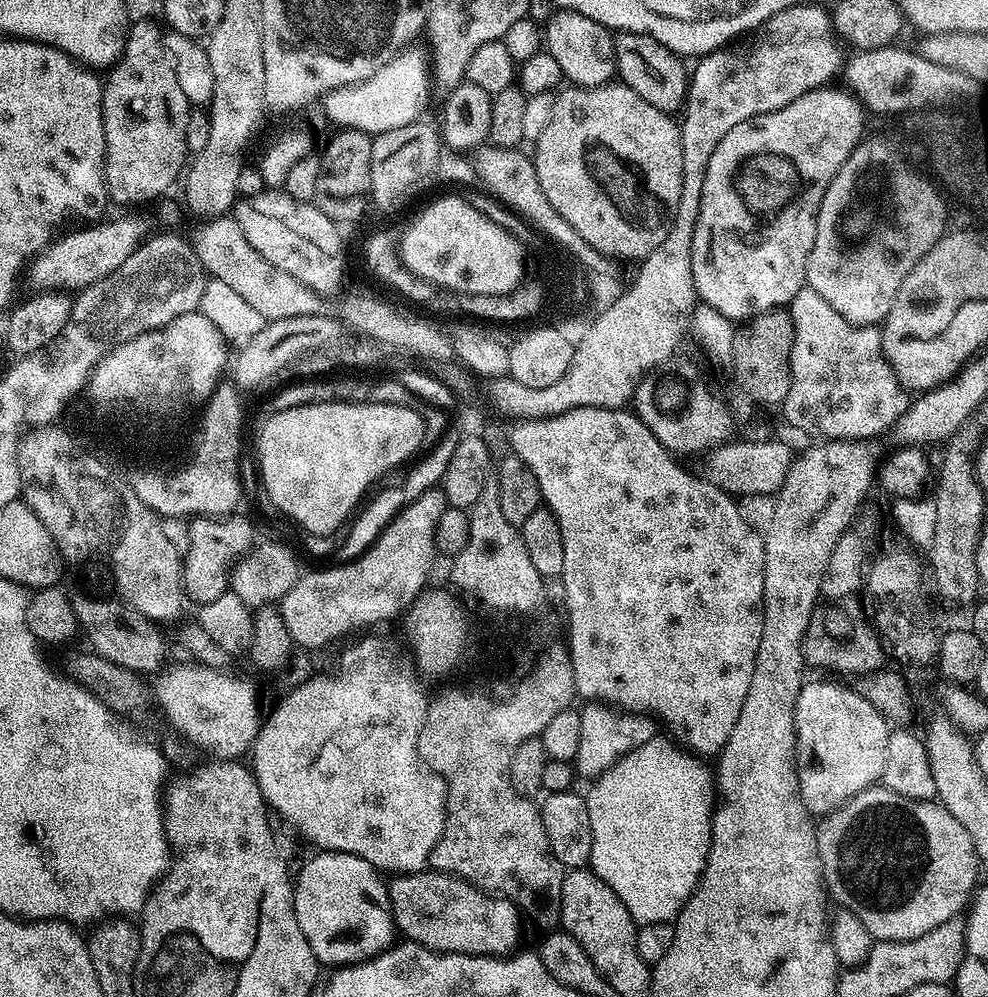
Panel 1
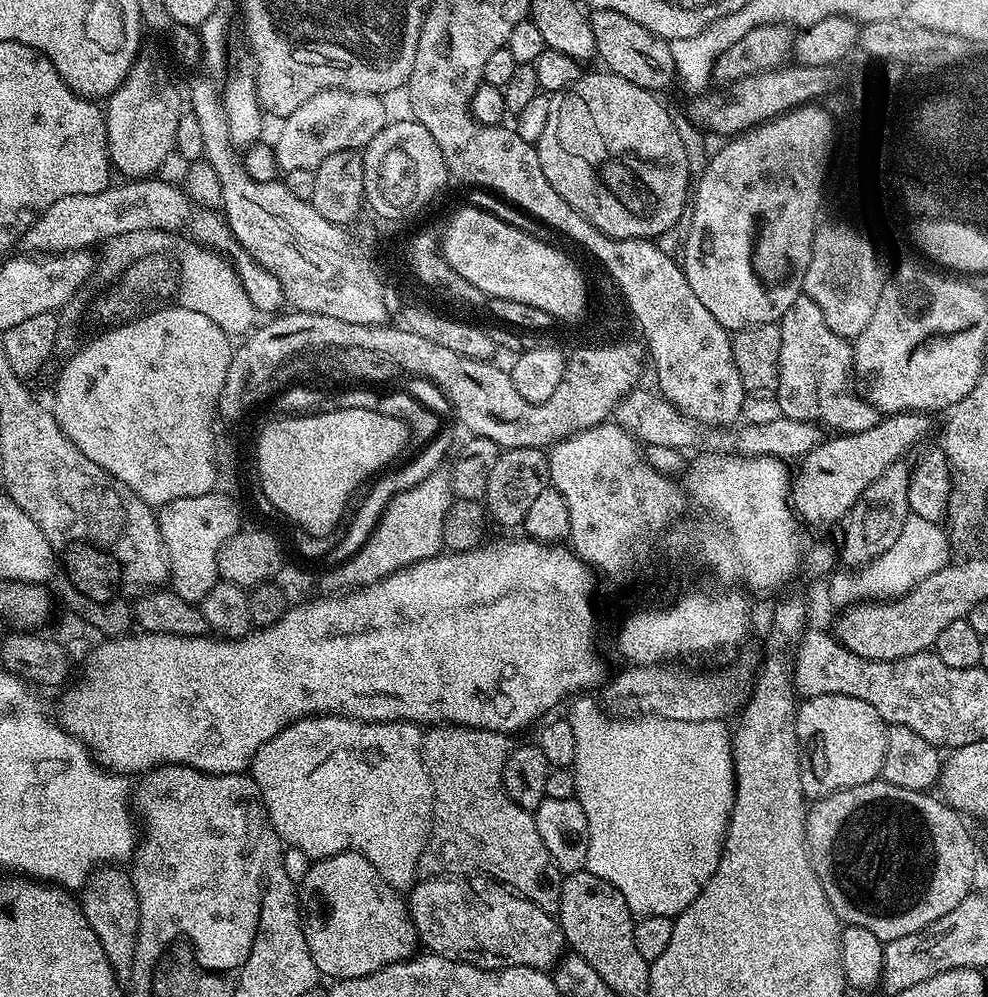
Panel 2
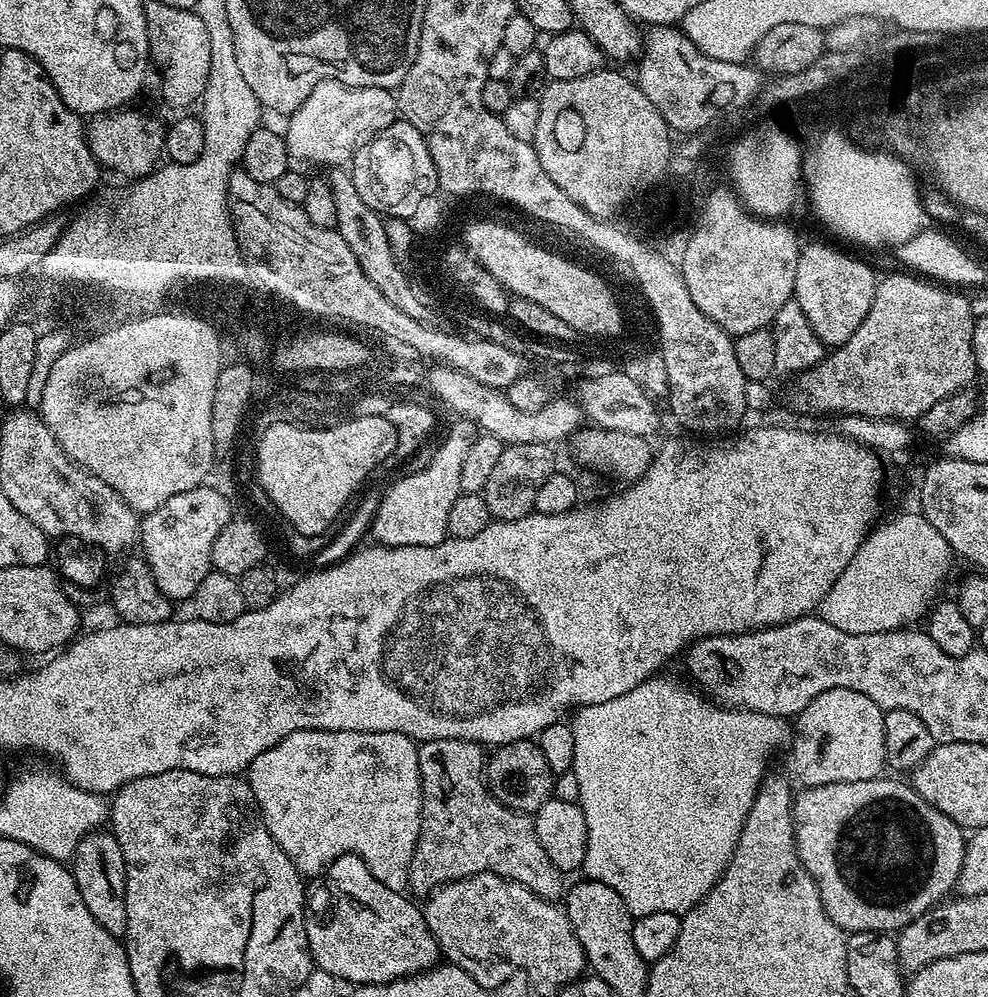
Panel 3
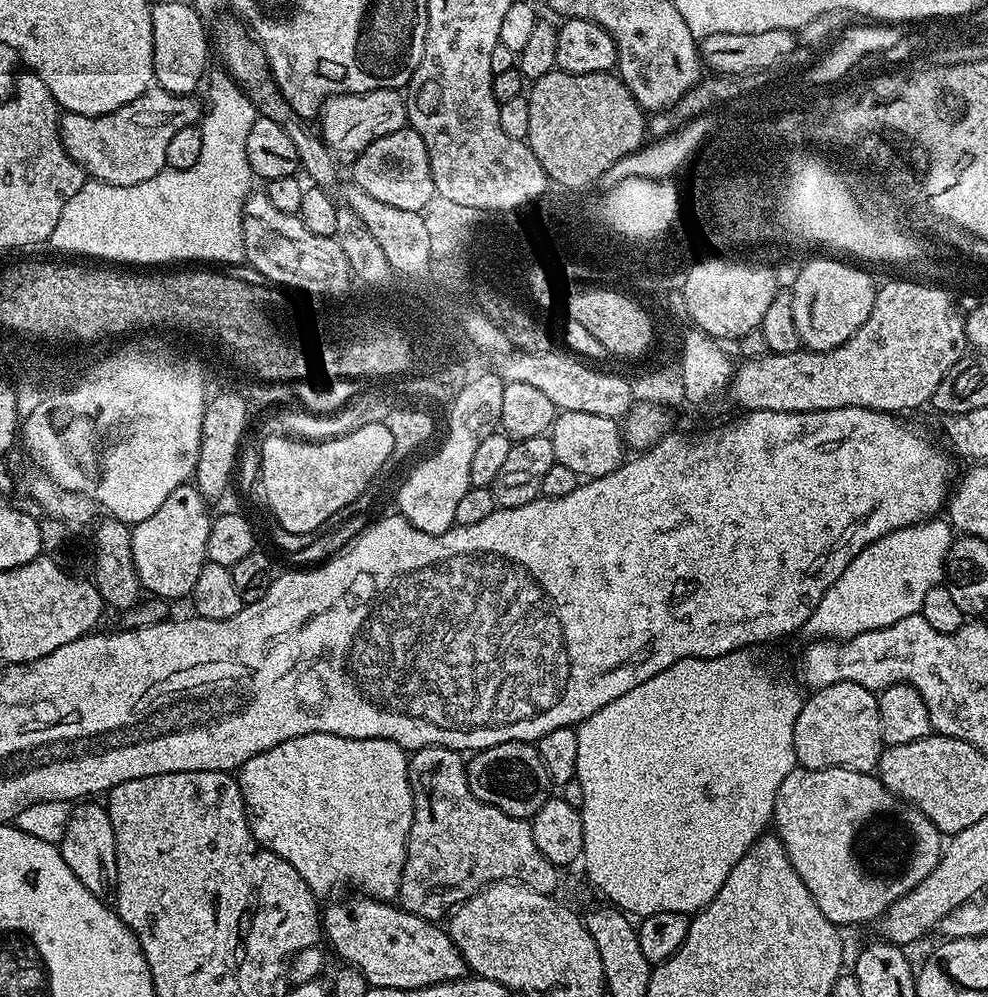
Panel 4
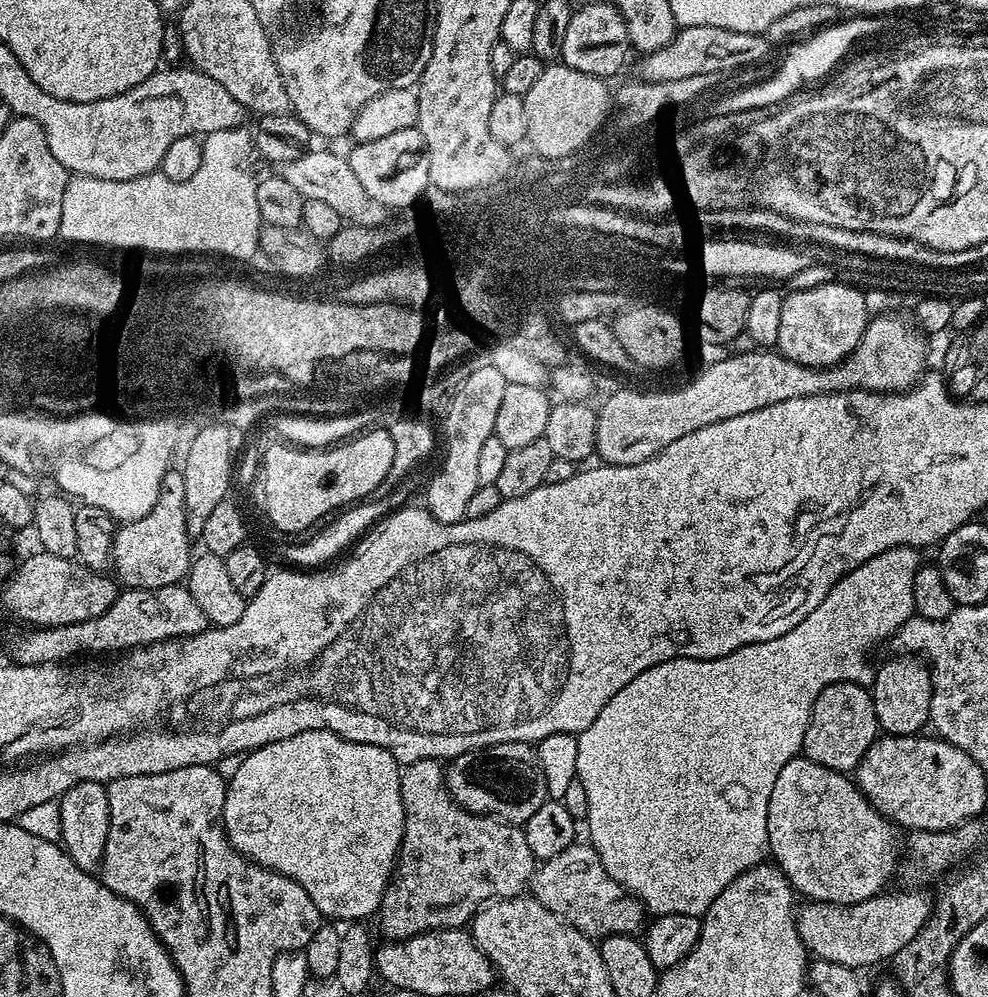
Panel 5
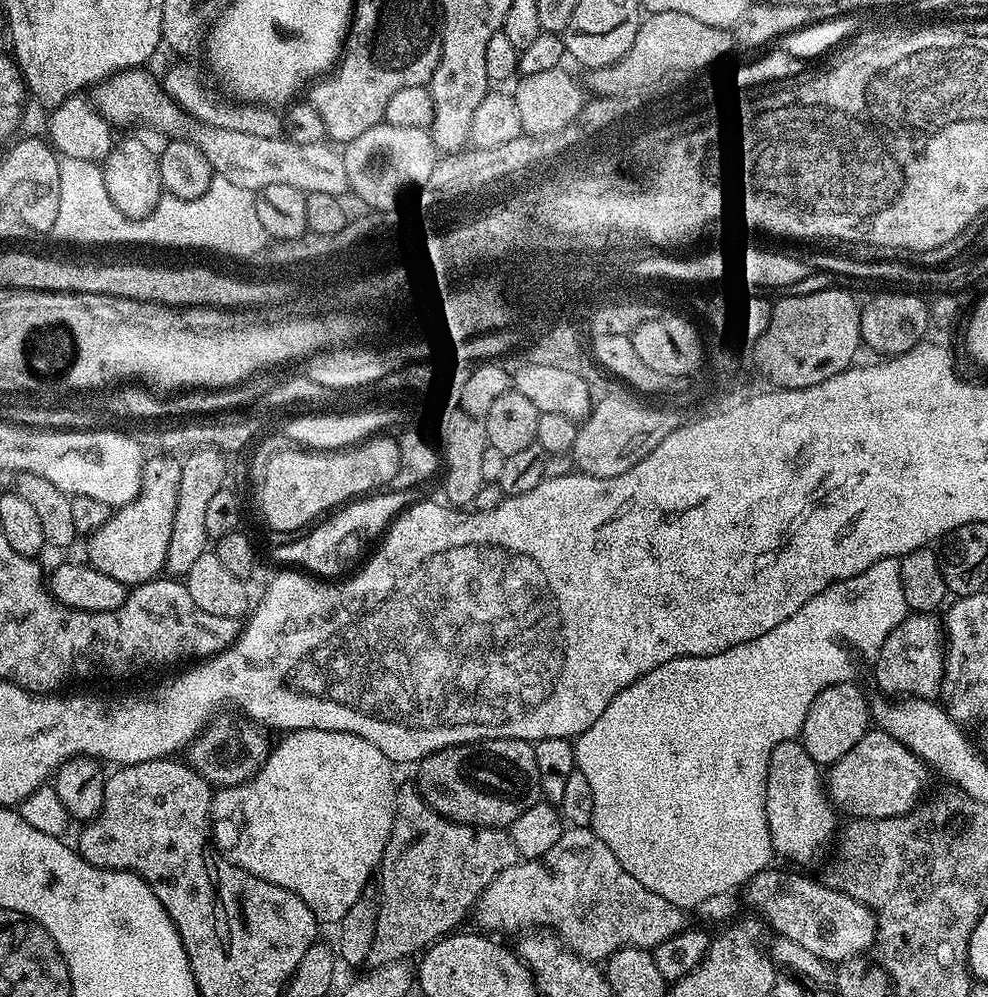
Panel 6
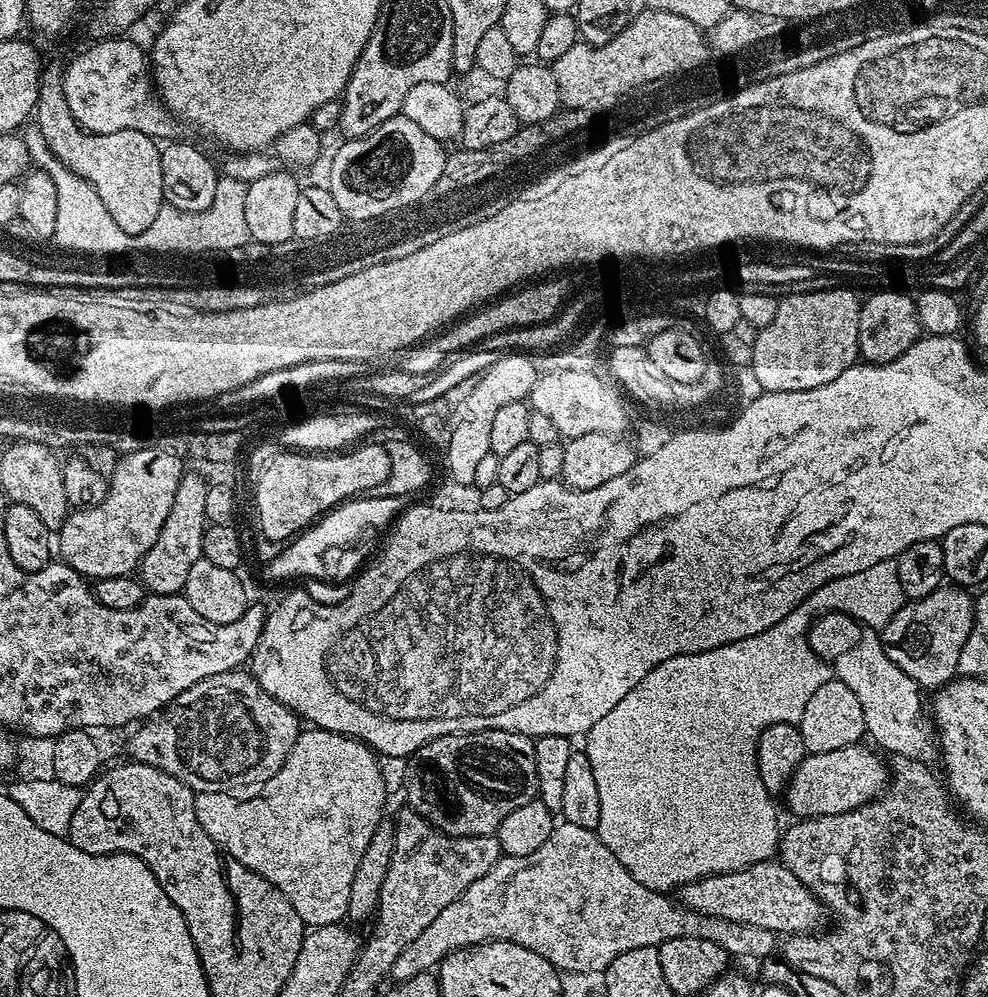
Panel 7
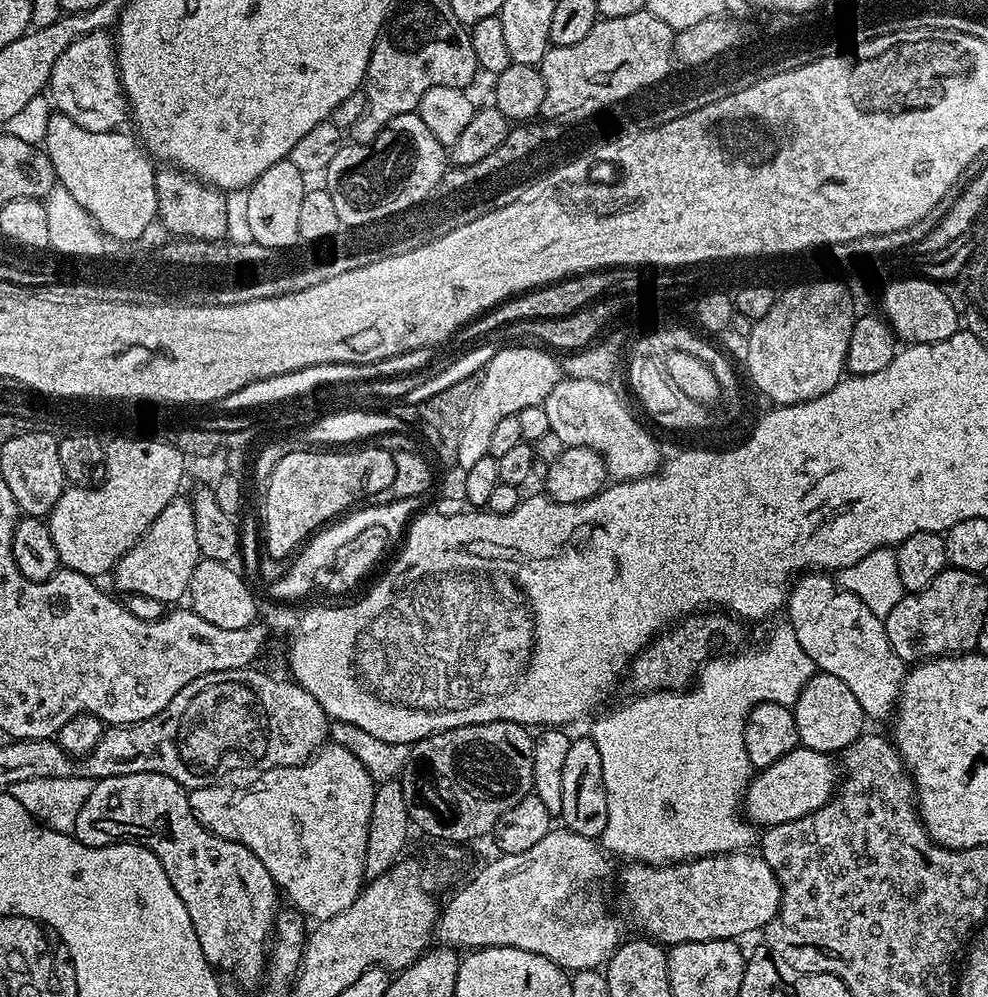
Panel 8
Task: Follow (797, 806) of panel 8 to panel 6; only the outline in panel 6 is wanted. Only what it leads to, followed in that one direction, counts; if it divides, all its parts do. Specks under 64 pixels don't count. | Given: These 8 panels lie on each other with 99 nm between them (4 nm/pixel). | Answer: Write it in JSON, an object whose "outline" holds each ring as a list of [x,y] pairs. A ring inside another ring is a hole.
{"outline":[[[872,726],[858,746],[854,746],[854,750],[842,754],[842,758],[838,758],[838,762],[827,769],[826,791],[828,799],[843,815],[845,812],[845,817],[857,820],[894,818],[912,811],[921,803],[928,776],[928,765],[923,764],[906,746],[902,746],[898,738],[890,738],[890,734]]]}

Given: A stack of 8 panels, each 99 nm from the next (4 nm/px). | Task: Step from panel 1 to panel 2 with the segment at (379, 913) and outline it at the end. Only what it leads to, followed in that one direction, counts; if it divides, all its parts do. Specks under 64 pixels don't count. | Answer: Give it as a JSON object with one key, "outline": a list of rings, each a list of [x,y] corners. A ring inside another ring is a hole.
{"outline":[[[339,852],[333,856],[325,856],[324,859],[315,861],[311,866],[313,868],[304,876],[304,885],[301,883],[298,888],[298,907],[304,926],[306,946],[310,946],[310,954],[314,958],[317,973],[319,973],[321,977],[332,976],[331,979],[333,981],[362,978],[363,976],[374,974],[378,970],[382,970],[394,962],[411,960],[413,956],[417,955],[418,941],[416,938],[416,931],[414,930],[412,919],[408,913],[405,897],[401,895],[397,889],[391,888],[391,886],[385,882],[382,878],[382,874],[378,874],[378,870],[374,870],[372,863],[370,863],[361,852]]]}

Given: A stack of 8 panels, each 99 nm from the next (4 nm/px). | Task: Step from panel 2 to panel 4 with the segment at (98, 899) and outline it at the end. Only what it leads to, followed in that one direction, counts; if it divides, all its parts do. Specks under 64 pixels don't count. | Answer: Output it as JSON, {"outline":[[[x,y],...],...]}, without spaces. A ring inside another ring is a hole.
{"outline":[[[80,802],[76,808],[67,813],[66,834],[58,845],[62,858],[66,858],[66,866],[74,870],[78,882],[86,886],[96,896],[104,898],[115,889],[118,878],[118,850],[114,842],[114,826],[110,822],[110,814],[103,803]]]}

